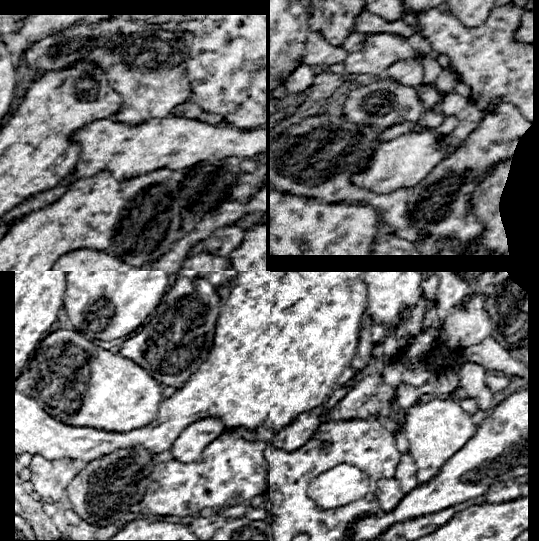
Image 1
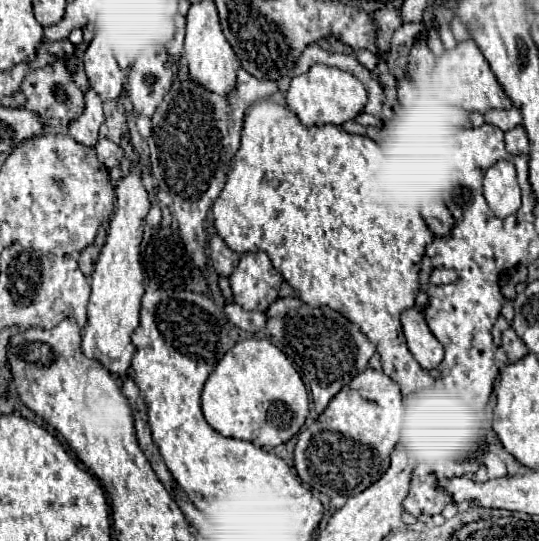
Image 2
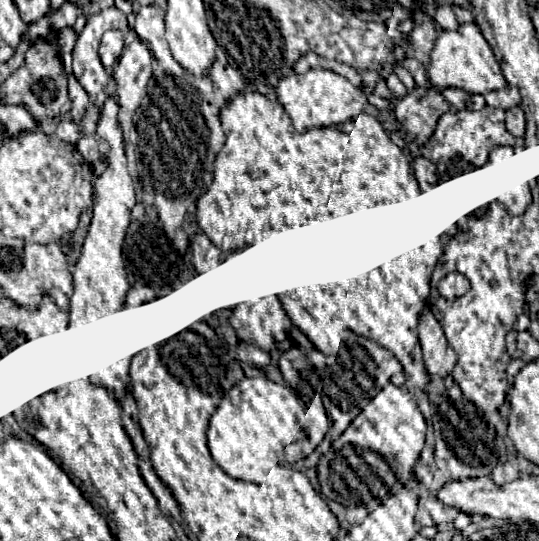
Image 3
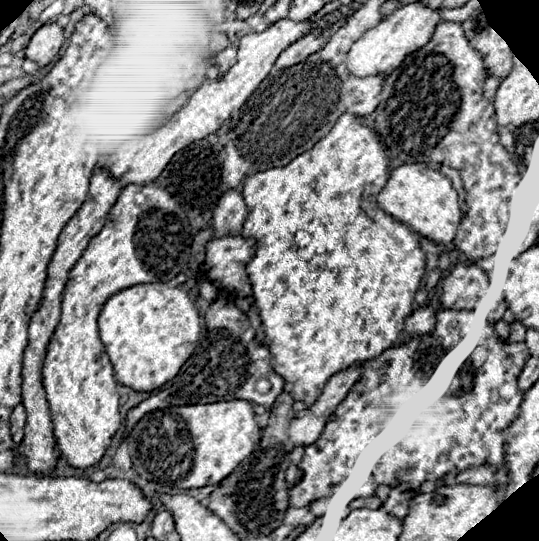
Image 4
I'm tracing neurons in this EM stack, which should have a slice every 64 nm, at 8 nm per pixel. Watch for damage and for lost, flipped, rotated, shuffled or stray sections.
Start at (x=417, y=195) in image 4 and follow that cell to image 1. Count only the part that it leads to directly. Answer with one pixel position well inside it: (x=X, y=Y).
(x=393, y=286)

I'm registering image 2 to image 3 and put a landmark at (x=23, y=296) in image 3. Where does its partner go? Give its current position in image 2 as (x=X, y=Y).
(x=40, y=307)

